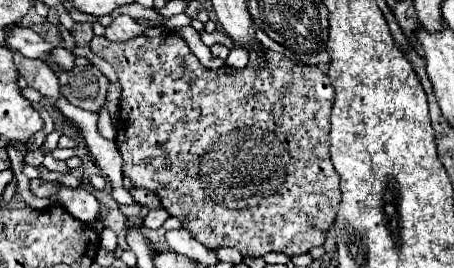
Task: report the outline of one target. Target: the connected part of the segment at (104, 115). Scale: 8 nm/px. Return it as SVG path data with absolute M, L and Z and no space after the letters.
M103 105L99 109L99 133L105 139L115 139L115 127L113 127L113 121L111 121L111 115L109 115L107 105Z

